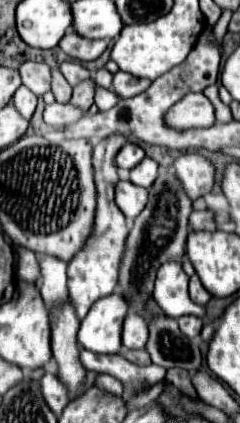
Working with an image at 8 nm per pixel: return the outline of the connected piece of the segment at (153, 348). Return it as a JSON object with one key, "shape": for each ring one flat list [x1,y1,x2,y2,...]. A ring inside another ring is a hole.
{"shape":[[156,316,148,322,150,340,146,344,152,362,162,368,184,368,190,374,198,372,202,366,202,354,198,344,192,344,186,336,182,342,182,332,174,318]]}

